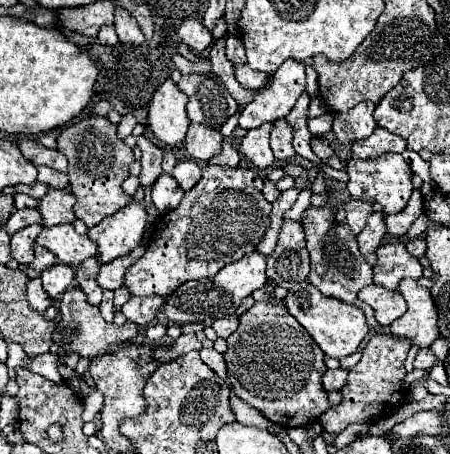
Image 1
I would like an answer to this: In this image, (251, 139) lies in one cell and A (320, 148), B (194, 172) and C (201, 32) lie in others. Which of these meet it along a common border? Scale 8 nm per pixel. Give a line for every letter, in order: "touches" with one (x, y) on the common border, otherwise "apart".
A: apart
B: apart
C: apart

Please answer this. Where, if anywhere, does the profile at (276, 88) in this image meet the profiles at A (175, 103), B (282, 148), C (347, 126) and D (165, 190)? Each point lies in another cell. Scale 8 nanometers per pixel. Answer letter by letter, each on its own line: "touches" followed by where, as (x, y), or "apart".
A: apart
B: touches (278, 119)
C: apart
D: apart

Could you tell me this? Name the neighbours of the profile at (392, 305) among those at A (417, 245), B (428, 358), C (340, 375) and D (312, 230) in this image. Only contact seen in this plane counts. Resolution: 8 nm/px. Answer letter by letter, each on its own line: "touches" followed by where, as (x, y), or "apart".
A: apart
B: apart
C: apart
D: touches (368, 304)

